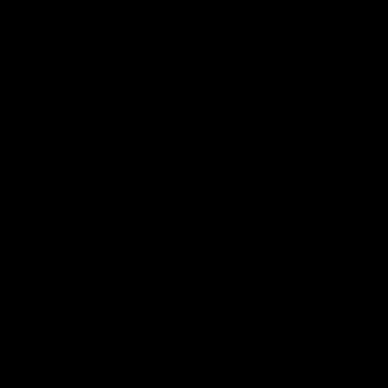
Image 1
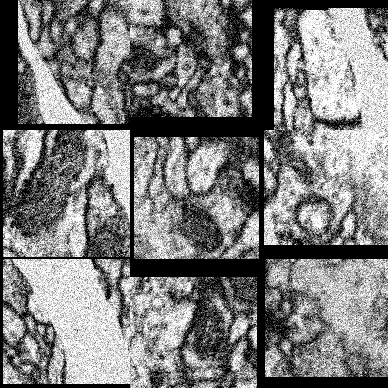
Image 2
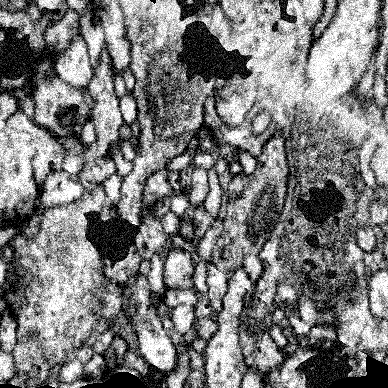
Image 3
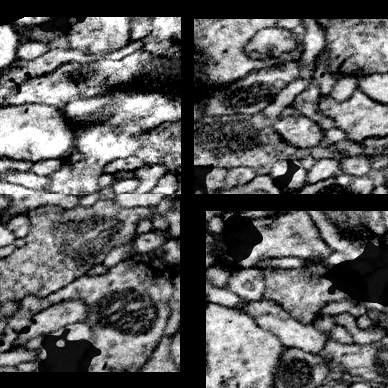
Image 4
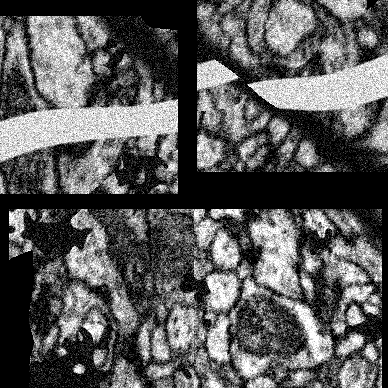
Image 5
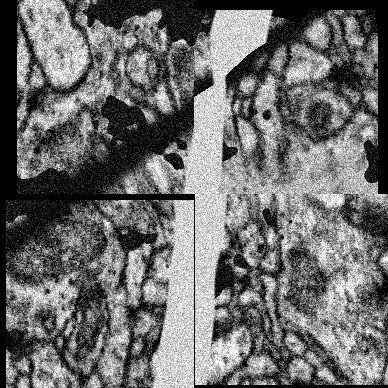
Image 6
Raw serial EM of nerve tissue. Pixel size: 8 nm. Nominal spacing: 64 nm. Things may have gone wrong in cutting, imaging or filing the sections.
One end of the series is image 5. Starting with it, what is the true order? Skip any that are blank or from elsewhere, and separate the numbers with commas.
5, 4, 2, 3, 6

